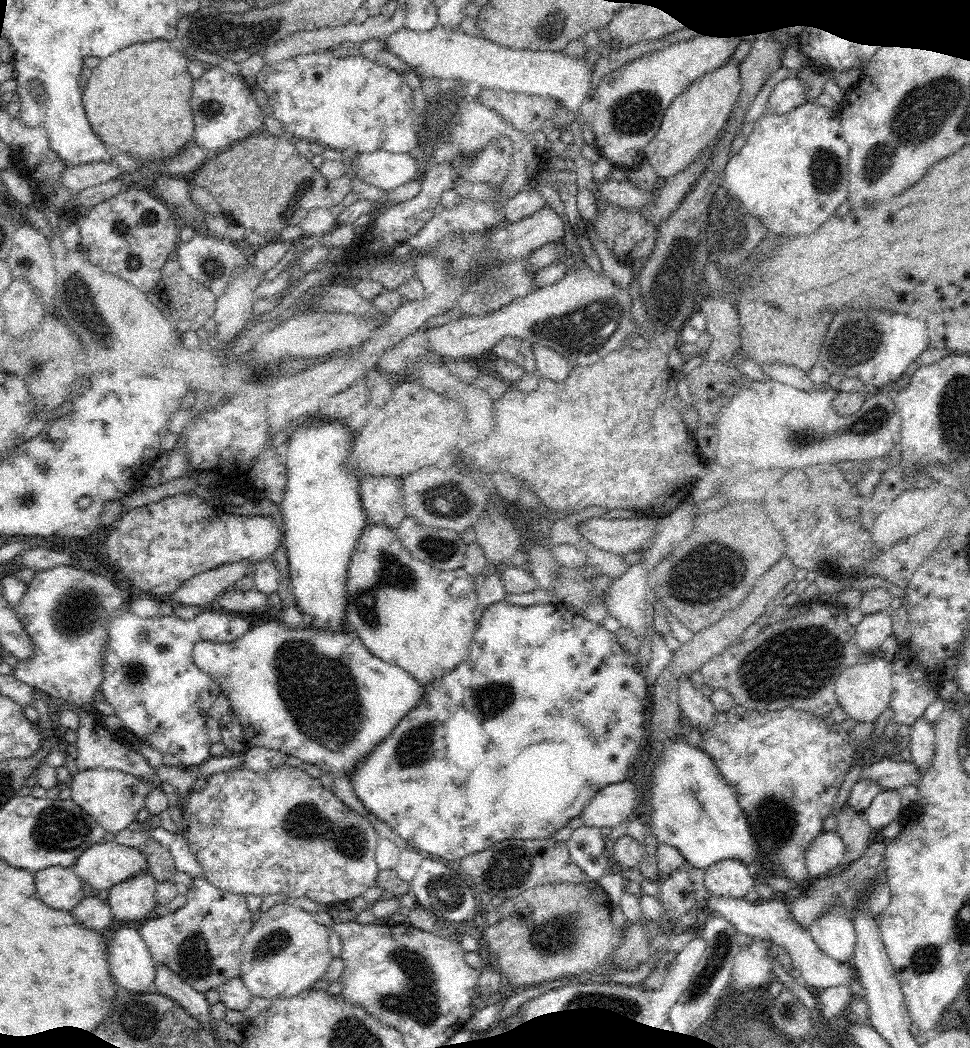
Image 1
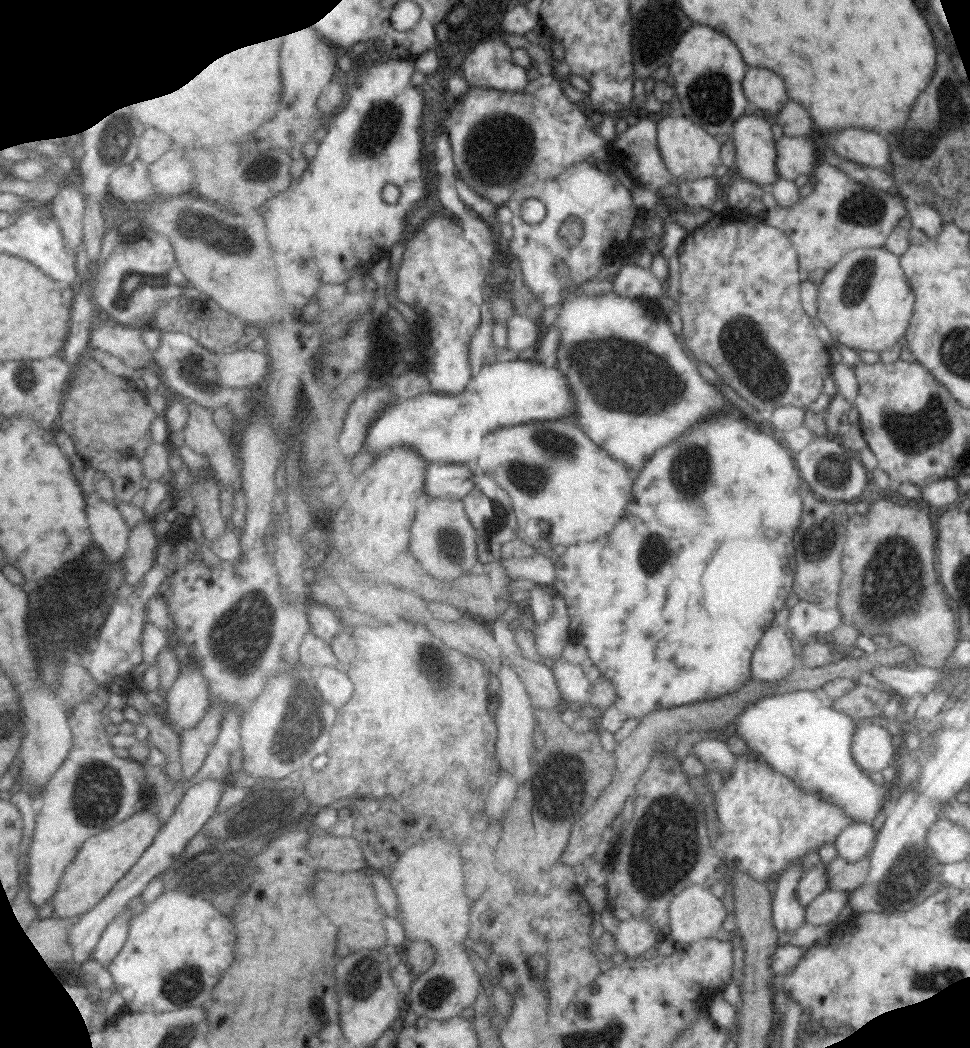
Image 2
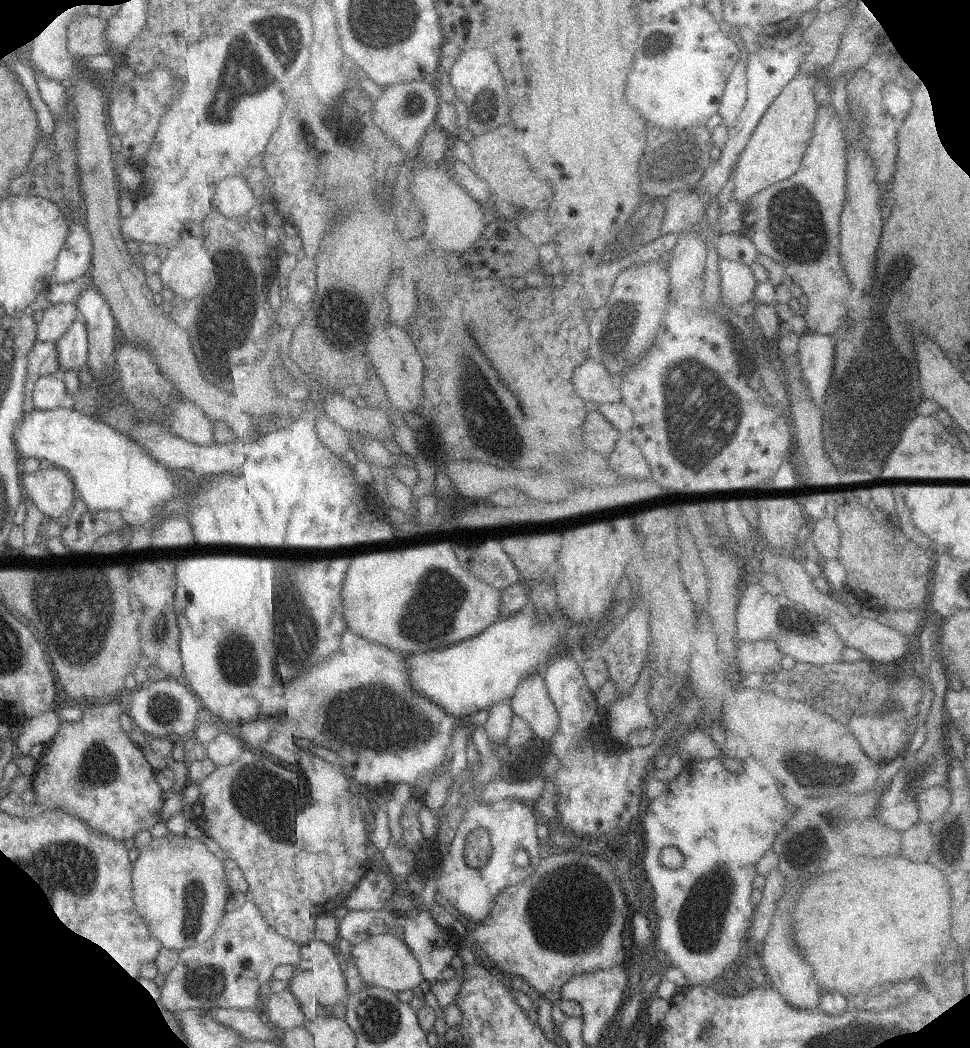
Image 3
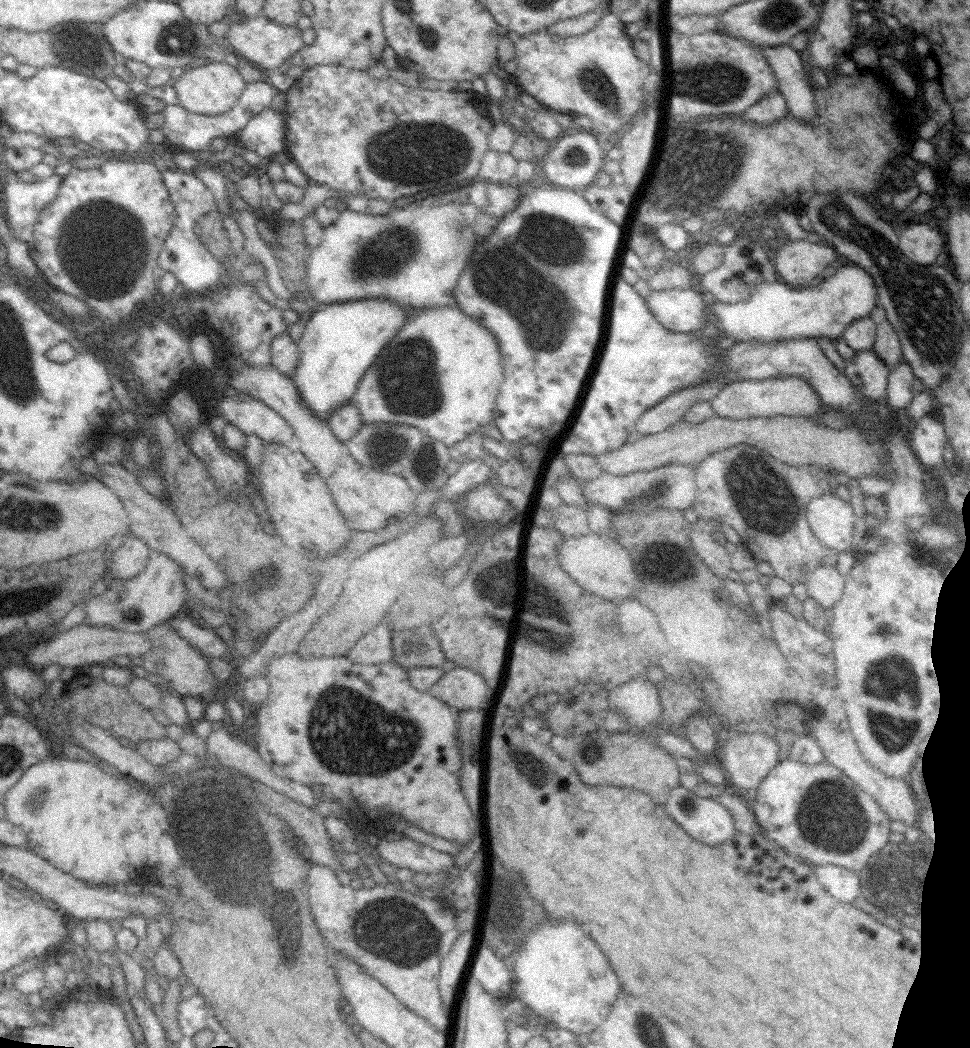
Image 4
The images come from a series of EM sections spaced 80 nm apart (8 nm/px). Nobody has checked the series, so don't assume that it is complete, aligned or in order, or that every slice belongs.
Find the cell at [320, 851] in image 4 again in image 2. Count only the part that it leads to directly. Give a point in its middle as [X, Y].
[137, 558]

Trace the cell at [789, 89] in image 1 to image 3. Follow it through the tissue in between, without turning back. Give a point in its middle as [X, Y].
[734, 100]

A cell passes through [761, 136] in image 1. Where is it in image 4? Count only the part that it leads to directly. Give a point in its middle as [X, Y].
[560, 974]

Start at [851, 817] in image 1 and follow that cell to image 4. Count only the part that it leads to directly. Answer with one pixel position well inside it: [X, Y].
[887, 345]

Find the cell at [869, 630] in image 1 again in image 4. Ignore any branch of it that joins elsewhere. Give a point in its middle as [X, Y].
[826, 584]

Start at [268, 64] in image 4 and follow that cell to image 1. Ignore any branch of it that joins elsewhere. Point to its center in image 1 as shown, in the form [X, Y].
[102, 865]

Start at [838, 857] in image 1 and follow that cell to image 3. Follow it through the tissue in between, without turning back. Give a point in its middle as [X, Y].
[49, 393]

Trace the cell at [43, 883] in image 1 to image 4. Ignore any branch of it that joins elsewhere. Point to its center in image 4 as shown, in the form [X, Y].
[209, 1]

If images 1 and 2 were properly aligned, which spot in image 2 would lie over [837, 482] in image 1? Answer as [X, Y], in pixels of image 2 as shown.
[492, 940]

